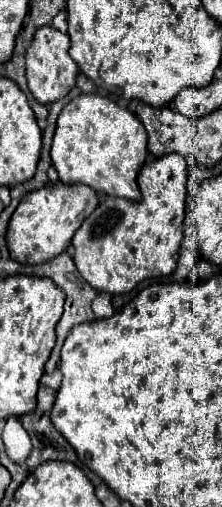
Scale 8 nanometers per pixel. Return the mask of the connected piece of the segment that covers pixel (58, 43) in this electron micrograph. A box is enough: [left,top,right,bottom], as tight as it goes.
[26,26,78,106]

